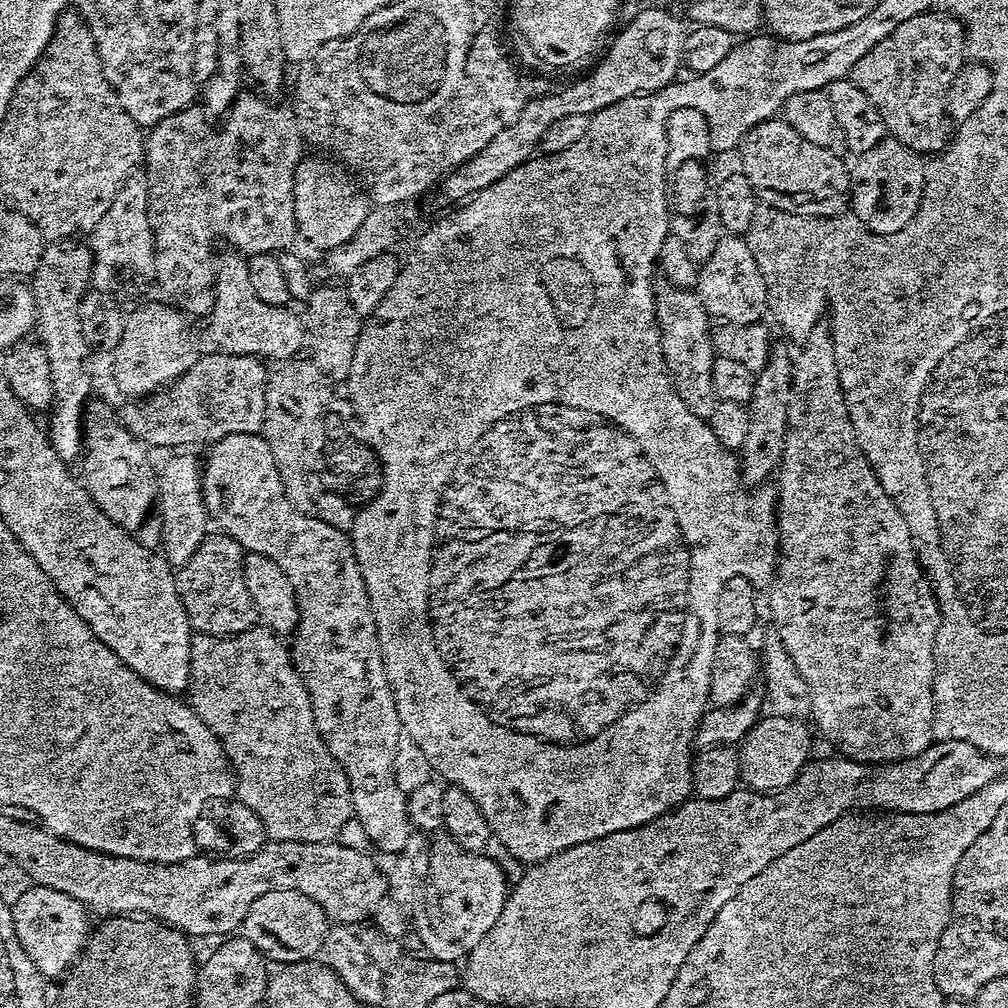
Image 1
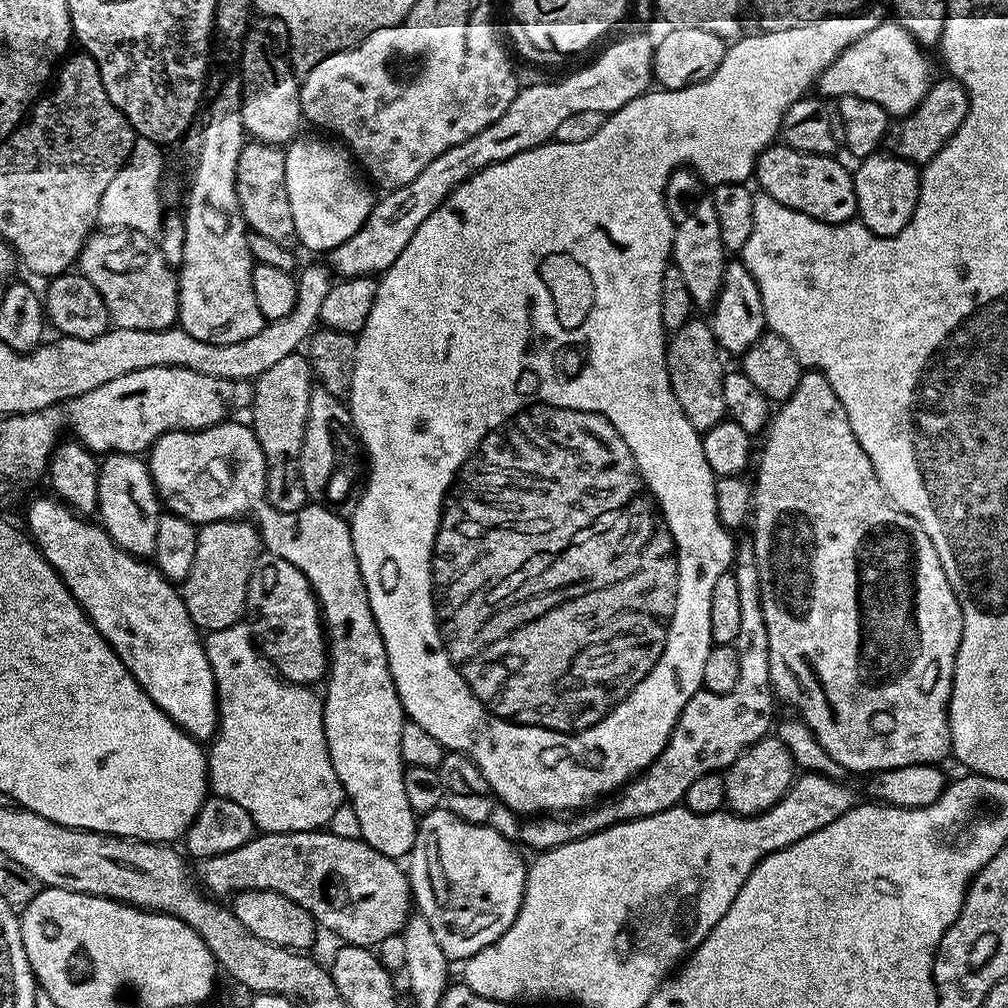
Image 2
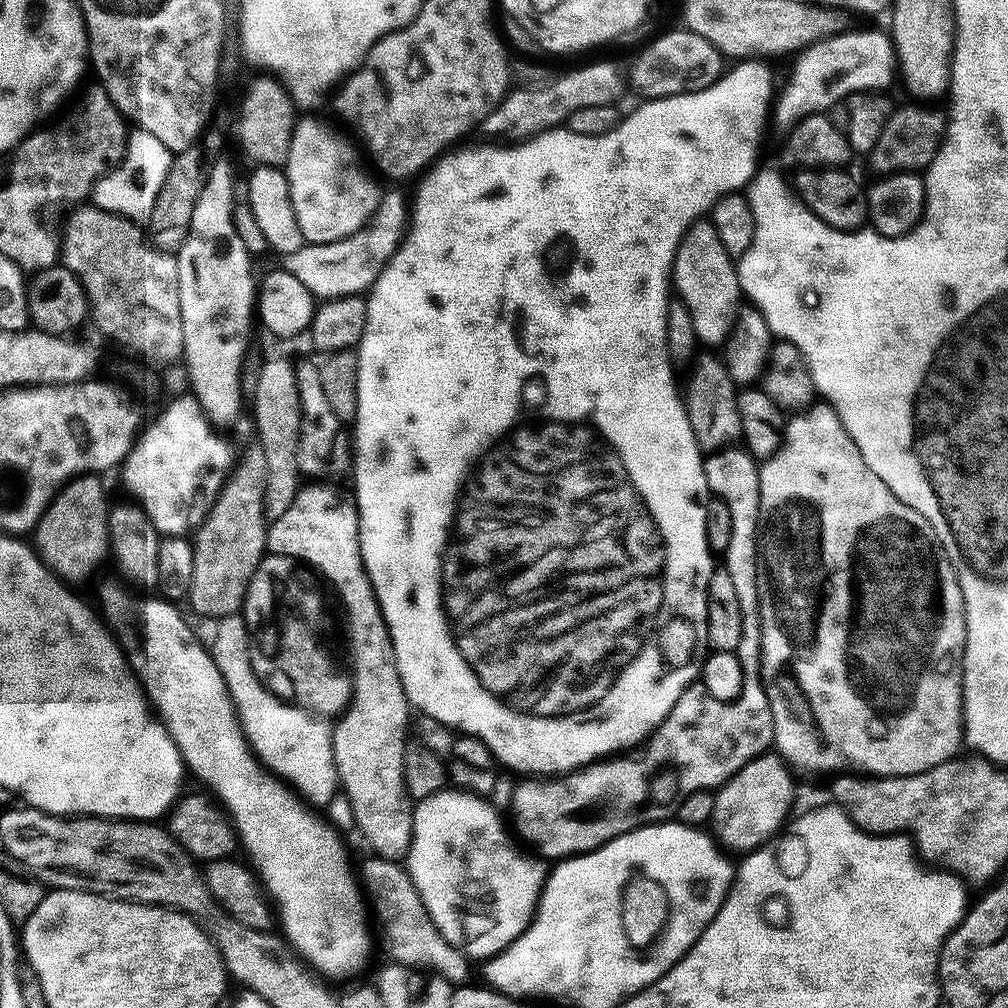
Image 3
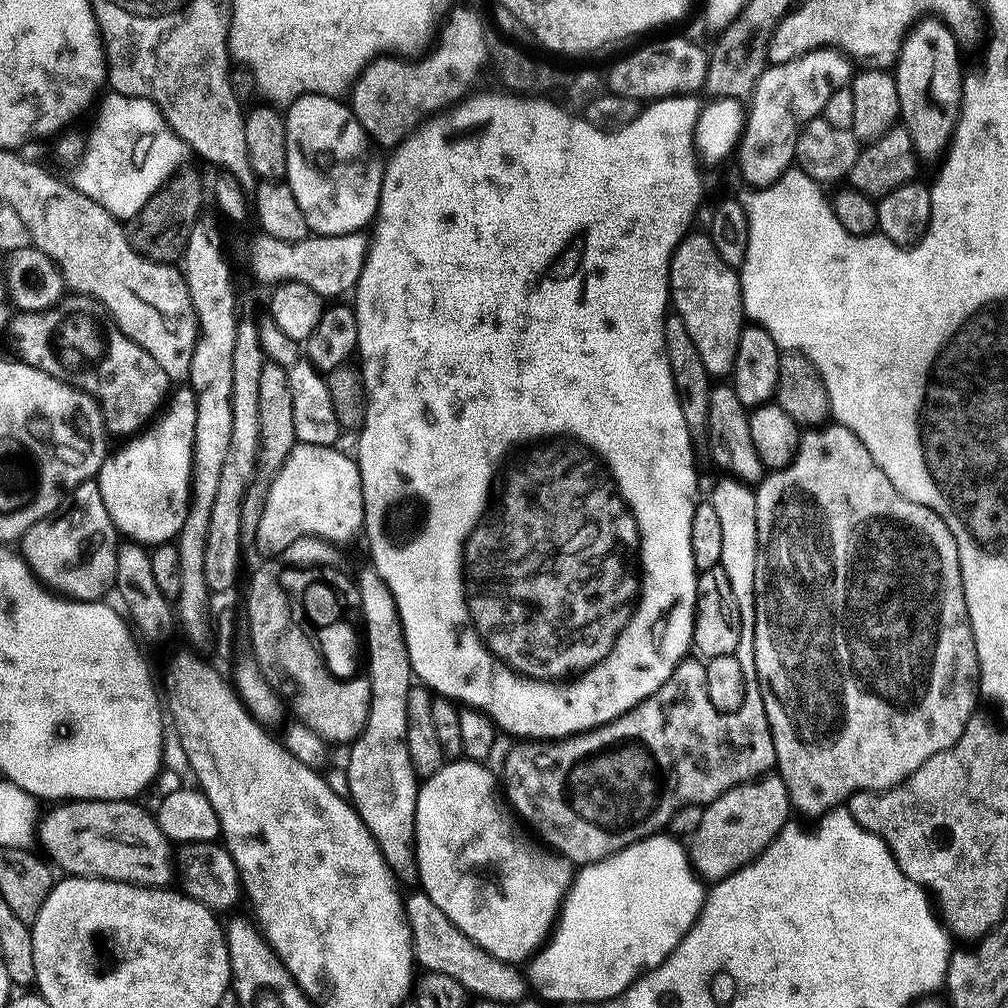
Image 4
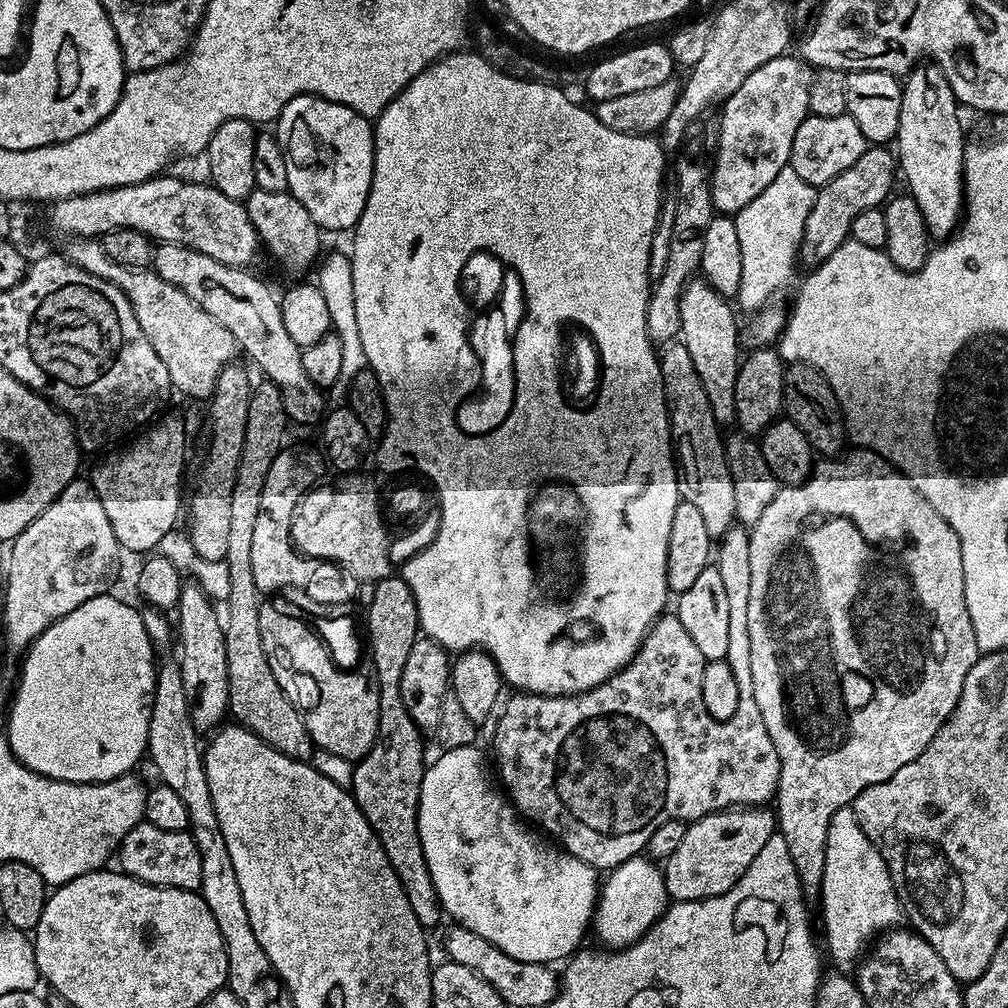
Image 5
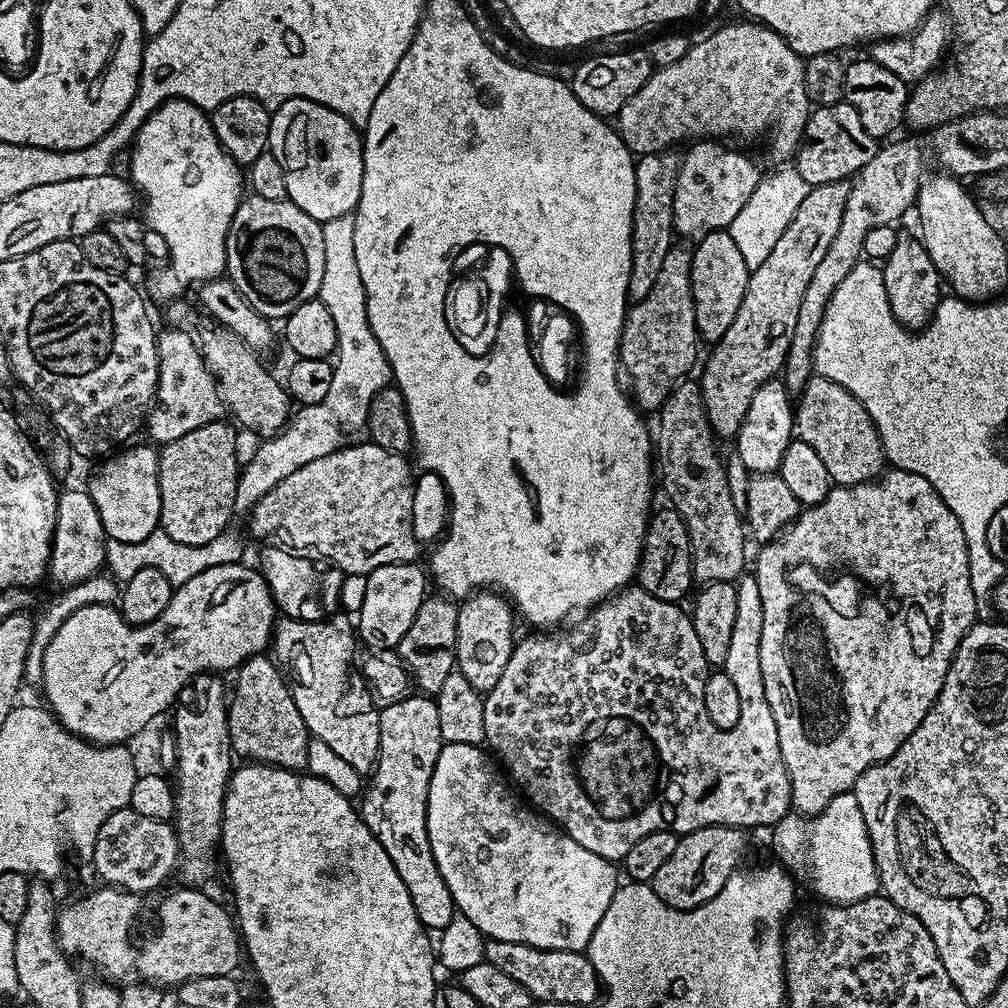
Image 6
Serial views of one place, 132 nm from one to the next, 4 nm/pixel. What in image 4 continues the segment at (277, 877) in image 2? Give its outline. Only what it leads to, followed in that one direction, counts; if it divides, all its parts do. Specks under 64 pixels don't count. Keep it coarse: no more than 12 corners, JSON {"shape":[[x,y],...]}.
{"shape":[[423,890],[404,900],[421,969],[473,997],[529,995],[515,963],[482,950]]}

